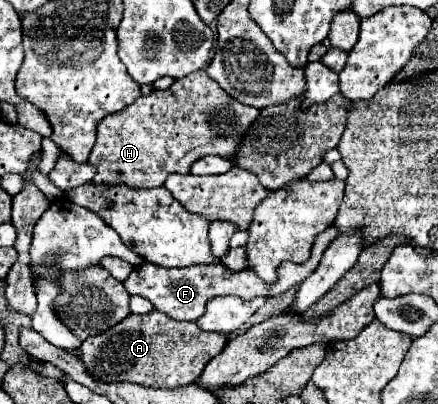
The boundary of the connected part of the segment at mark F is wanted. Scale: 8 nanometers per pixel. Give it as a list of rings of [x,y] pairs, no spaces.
[[[332,226],[322,232],[322,236],[318,236],[318,240],[314,242],[314,252],[310,256],[310,260],[306,264],[294,264],[294,262],[282,262],[276,270],[278,280],[272,284],[266,284],[254,270],[240,270],[240,272],[232,272],[230,268],[226,268],[224,264],[200,264],[200,266],[188,266],[188,268],[162,268],[150,262],[142,262],[138,268],[132,270],[132,274],[124,280],[124,286],[130,294],[142,296],[146,300],[150,300],[154,304],[154,308],[158,312],[164,312],[166,316],[174,318],[174,320],[198,320],[204,312],[206,312],[206,304],[216,298],[216,296],[238,296],[242,300],[252,300],[256,296],[280,296],[286,290],[302,284],[302,280],[306,280],[316,268],[318,262],[324,254],[324,250],[328,248],[328,244],[332,242],[332,238],[338,236],[338,230],[334,230]]]

